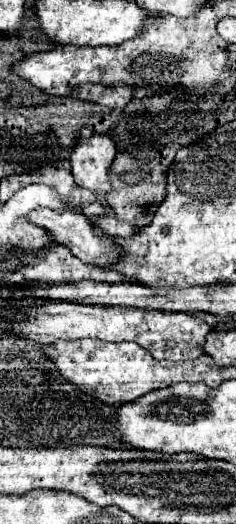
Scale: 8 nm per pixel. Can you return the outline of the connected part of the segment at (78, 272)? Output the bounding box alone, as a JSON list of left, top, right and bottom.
[17,246,125,284]

